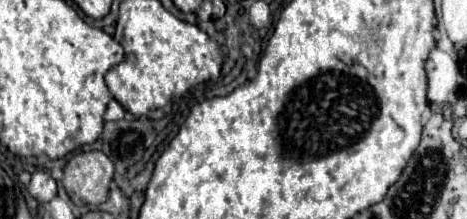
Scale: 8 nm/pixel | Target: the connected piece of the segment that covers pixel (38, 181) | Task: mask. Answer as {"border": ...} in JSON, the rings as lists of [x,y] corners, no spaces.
{"border":[[[35,171],[31,175],[31,183],[29,183],[29,193],[39,201],[39,203],[47,203],[57,195],[57,183],[55,179],[45,173],[45,171]]]}

